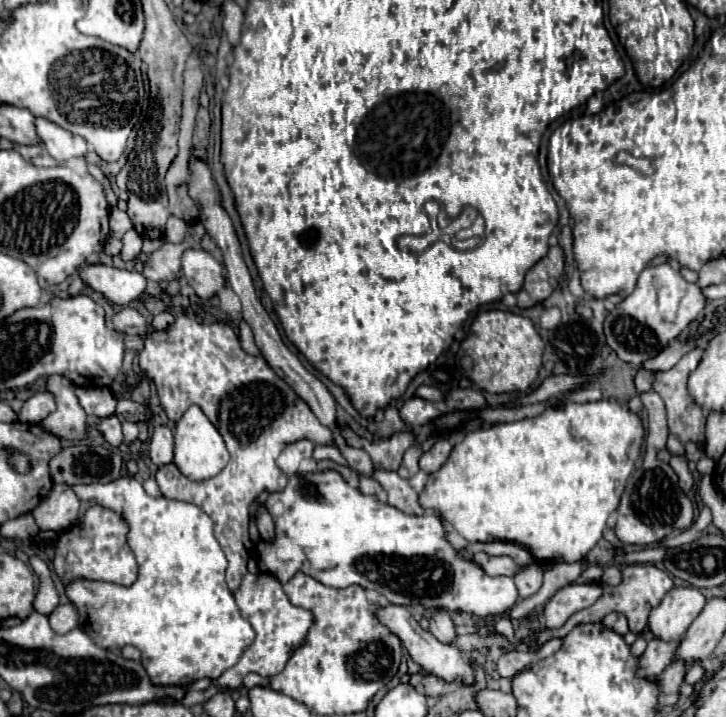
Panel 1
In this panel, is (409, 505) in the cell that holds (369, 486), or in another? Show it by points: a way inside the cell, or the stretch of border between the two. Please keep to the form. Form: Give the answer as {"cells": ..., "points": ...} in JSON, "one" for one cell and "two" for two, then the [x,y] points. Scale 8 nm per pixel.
{"cells":"two","points":[[372,477],[374,478],[374,480],[376,480],[376,482],[380,483],[380,486],[382,486],[384,496]]}

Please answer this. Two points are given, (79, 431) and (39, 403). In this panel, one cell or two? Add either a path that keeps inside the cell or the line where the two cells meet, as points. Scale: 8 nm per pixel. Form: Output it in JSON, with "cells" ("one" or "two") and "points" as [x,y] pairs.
{"cells":"two","points":[[39,424],[40,420],[56,413],[57,402],[55,401],[55,396],[45,389]]}

